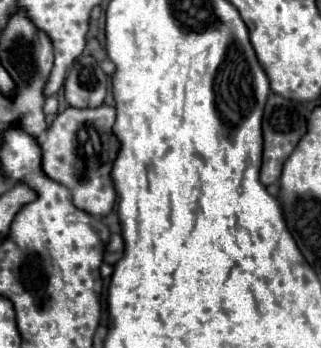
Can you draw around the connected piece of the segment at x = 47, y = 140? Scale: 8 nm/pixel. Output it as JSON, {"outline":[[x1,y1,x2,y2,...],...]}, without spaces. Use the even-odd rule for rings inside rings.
{"outline":[[100,105,96,109,78,109,78,107,68,107,66,111,62,111,54,123,48,127,48,131,44,133,44,137,40,139,40,149,42,149,42,173,46,177,50,177,52,181,62,183,64,187,70,189,74,205,78,205,78,209,96,215,96,217,104,217,112,211,114,201,116,201,116,189,112,183,112,165,118,149,120,149,120,141,112,131,112,125,116,121,116,109,110,105],[92,123,100,135,102,135,102,143,104,143,104,153,100,153,100,171,86,171,82,159,76,153,78,141,76,141,76,133,82,125]]}

